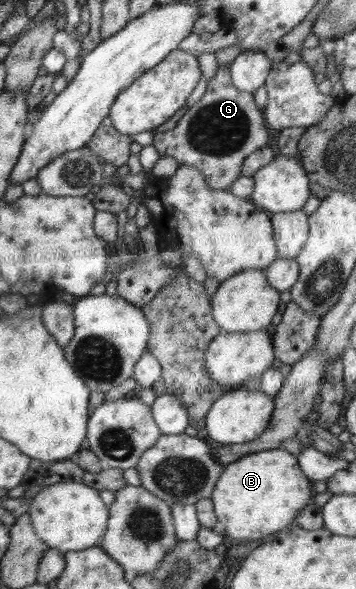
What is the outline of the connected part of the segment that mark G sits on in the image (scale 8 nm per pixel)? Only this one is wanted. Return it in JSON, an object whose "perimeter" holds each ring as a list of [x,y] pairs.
{"perimeter":[[[221,65],[216,75],[208,82],[208,88],[201,99],[189,107],[173,130],[153,134],[152,145],[159,157],[174,157],[178,165],[191,165],[204,176],[204,181],[212,189],[227,189],[227,187],[241,176],[244,159],[263,149],[268,144],[268,131],[263,112],[255,104],[253,93],[240,91],[232,85],[230,69]]]}

